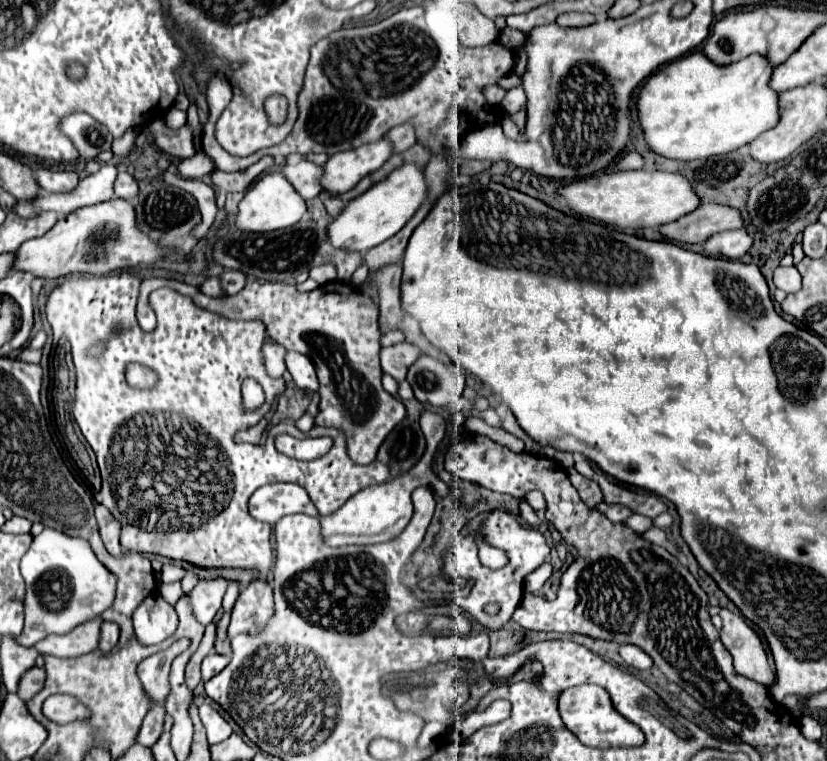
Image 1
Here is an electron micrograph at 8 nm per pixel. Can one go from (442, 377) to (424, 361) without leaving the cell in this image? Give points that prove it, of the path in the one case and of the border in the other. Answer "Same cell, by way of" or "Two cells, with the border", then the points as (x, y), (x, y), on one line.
Same cell, by way of (439, 373)

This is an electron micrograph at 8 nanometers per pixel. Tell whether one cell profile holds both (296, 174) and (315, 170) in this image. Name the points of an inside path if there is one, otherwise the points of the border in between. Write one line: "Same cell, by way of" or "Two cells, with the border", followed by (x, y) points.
Same cell, by way of (304, 170)

